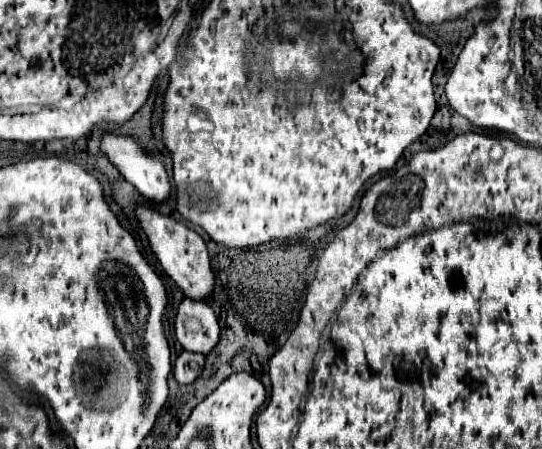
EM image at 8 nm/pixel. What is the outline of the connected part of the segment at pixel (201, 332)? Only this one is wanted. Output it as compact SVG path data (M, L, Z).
M184 298L174 318L174 334L184 350L208 354L220 338L220 324L204 300Z

